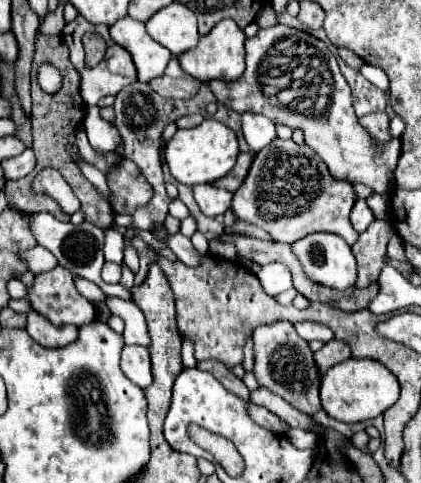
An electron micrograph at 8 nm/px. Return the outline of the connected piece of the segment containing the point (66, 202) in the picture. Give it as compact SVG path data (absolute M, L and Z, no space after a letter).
M44 168L36 180L34 180L34 190L36 192L46 192L50 194L66 214L74 214L76 210L80 209L80 202L66 180L62 178L62 174L54 168Z

